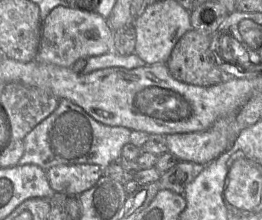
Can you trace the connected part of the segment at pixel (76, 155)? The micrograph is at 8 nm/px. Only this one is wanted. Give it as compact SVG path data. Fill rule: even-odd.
M59 99L57 108L22 139L24 153L19 165L34 164L48 170L57 165L95 164L106 168L121 156L123 146L130 142L131 130L108 126L94 120L83 108L68 99Z

